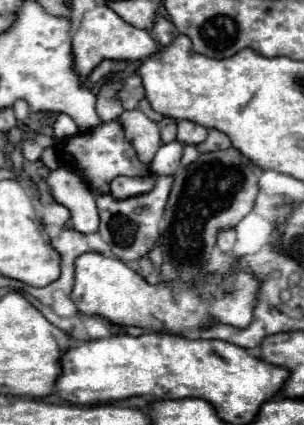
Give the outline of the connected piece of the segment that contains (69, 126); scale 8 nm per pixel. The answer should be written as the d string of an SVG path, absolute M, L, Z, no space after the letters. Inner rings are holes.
M60 113L58 119L54 121L54 137L56 139L66 139L78 133L78 125L74 123L74 119L66 113Z

